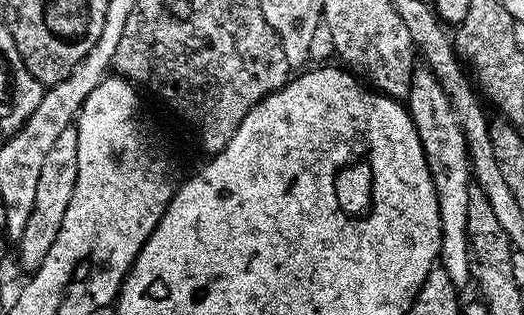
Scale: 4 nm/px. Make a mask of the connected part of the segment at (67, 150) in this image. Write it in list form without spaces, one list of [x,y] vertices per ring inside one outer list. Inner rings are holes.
[[[71,127],[60,131],[56,144],[48,150],[44,159],[44,168],[40,171],[40,179],[36,183],[36,203],[32,207],[32,215],[28,215],[28,223],[24,227],[24,235],[17,238],[18,261],[26,268],[33,271],[44,263],[44,255],[48,255],[48,247],[56,243],[56,235],[60,231],[60,223],[64,223],[64,211],[68,211],[68,199],[72,199],[72,191],[76,187],[76,139],[77,128]]]

